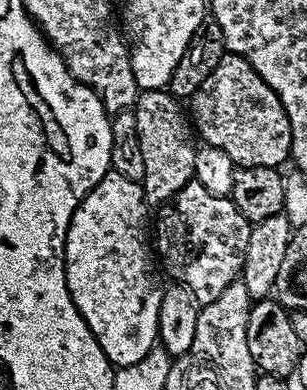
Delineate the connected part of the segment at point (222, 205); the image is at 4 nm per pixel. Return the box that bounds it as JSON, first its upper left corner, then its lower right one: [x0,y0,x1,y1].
[155,179,253,306]

